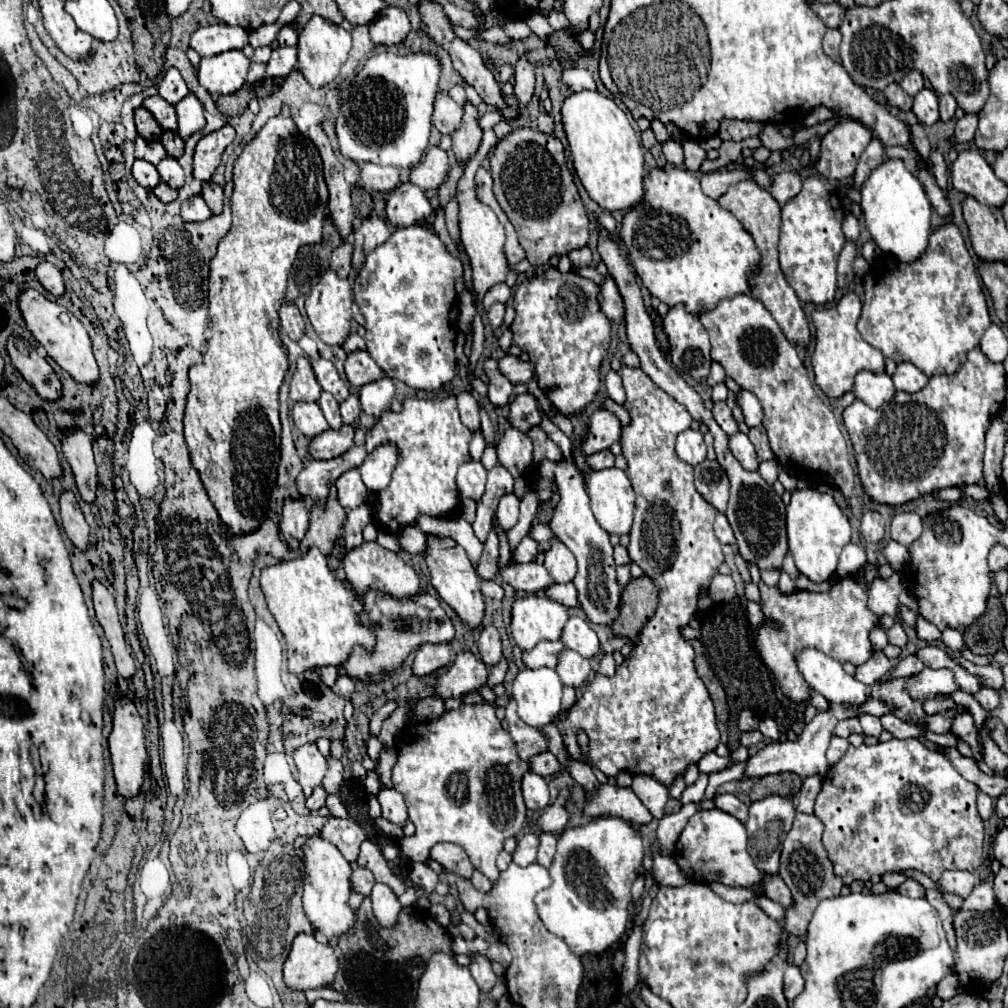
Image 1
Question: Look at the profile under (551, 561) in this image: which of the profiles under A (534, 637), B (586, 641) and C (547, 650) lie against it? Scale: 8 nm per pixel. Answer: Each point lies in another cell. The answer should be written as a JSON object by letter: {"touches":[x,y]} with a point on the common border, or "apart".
{"A":"apart","B":"apart","C":"apart"}

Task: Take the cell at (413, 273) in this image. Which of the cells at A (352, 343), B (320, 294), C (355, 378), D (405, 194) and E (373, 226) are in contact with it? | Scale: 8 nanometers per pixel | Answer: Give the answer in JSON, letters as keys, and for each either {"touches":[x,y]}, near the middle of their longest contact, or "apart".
{"A":{"touches":[365,343]},"B":{"touches":[352,291]},"C":{"touches":[375,362]},"D":{"touches":[409,225]},"E":{"touches":[372,251]}}

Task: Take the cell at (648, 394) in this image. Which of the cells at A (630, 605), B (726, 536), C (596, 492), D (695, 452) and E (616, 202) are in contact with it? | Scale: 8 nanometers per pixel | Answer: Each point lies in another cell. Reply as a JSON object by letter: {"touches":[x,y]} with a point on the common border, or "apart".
{"A":{"touches":[657,604]},"B":{"touches":[714,531]},"C":{"touches":[634,499]},"D":{"touches":[677,453]},"E":"apart"}

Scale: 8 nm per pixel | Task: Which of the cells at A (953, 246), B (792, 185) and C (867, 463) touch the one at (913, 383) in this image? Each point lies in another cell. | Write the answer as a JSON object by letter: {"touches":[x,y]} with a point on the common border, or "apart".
{"A":{"touches":[916,366]},"B":"apart","C":{"touches":[916,391]}}

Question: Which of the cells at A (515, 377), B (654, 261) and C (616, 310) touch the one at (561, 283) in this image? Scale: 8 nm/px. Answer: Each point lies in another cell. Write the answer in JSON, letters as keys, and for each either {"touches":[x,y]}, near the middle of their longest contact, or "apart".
{"A":{"touches":[534,366]},"B":"apart","C":{"touches":[600,306]}}

